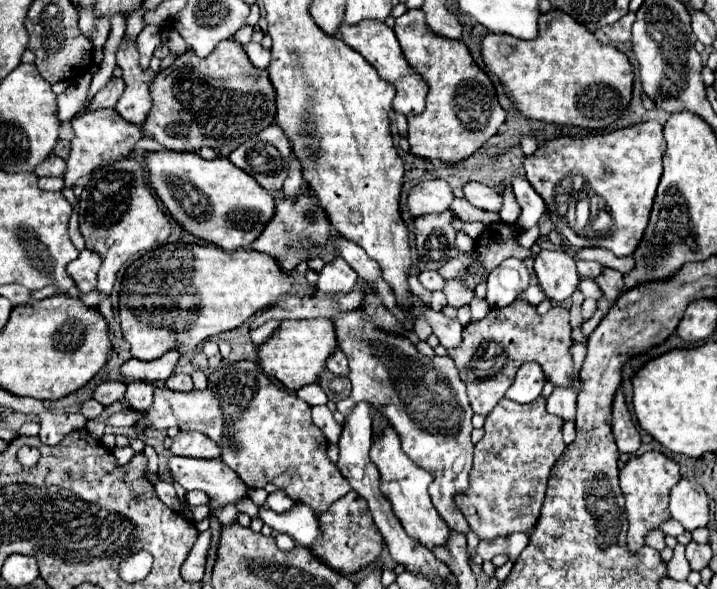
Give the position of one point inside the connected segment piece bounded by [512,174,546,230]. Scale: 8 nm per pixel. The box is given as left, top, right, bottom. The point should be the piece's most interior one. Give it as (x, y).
(532, 206)

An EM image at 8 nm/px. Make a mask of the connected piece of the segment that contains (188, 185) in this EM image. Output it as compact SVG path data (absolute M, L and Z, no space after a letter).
M158 150L158 152L148 152L144 156L144 164L148 168L148 182L154 194L162 200L172 218L188 234L206 240L210 244L216 244L224 250L238 250L250 246L260 236L260 232L274 214L274 196L264 188L260 188L260 184L256 184L256 180L252 180L252 176L248 176L244 170L232 166L228 158L204 160L198 152L194 154L194 152Z

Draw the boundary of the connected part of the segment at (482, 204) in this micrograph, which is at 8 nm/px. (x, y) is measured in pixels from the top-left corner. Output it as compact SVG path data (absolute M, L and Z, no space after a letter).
M466 182L462 192L464 192L466 200L476 208L482 208L488 212L498 212L502 206L502 196L496 194L494 188L484 186L480 182Z

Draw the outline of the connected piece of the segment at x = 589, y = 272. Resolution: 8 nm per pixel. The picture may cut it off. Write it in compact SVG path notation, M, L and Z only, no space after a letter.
M580 260L578 262L578 276L580 278L592 278L592 276L596 276L600 272L600 268L602 268L602 264L598 264L598 262Z

